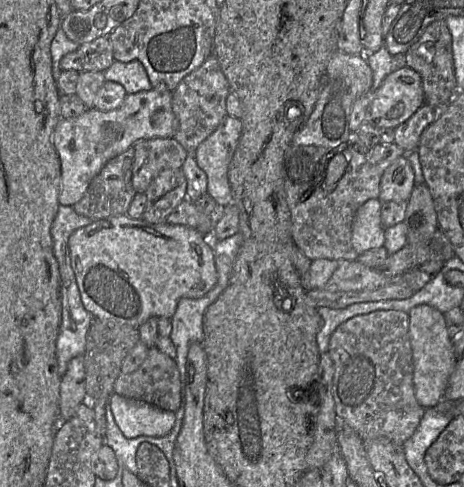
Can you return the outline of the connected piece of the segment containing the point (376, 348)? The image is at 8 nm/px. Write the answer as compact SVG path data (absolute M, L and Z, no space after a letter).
M378 310L352 317L333 332L328 353L334 367L337 419L352 427L364 443L386 438L403 446L425 413L415 397L408 314Z

